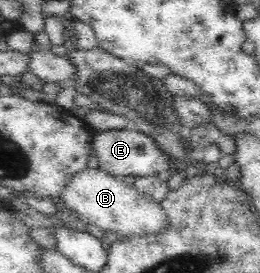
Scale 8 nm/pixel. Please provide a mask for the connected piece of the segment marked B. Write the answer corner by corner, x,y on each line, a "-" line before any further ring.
87,166
74,177
70,177
61,197
67,206
66,210
77,212
78,220
84,225
97,225
106,232
114,231
124,237
164,233
166,225
170,225
170,220
160,202
139,193
133,185
126,185
121,178
106,173
99,167
93,169

